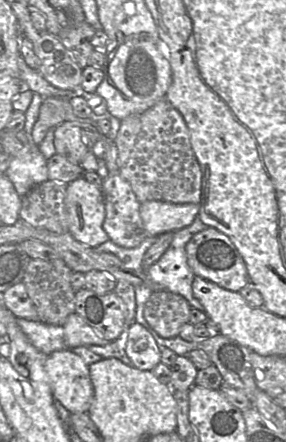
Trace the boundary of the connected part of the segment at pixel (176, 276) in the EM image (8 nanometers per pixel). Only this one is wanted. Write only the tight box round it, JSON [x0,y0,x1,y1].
[147,216,207,312]

